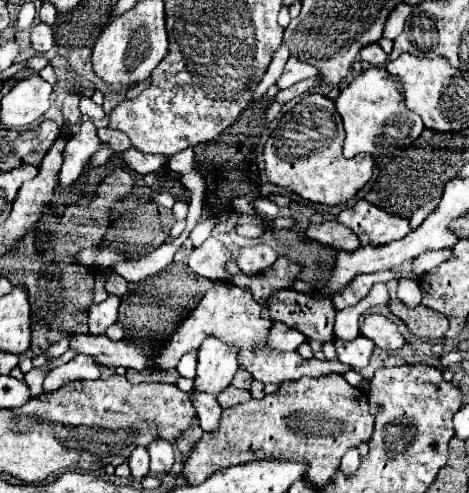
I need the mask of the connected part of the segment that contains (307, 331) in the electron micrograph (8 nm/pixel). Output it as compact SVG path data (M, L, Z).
M280 290L270 298L268 314L272 320L298 328L308 340L328 342L334 328L336 308L332 298L314 298L296 290Z

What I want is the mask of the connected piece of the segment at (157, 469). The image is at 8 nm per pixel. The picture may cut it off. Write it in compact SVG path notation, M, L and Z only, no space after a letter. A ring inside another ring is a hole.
M154 440L148 446L150 452L150 470L154 474L168 474L174 466L174 450L166 440Z

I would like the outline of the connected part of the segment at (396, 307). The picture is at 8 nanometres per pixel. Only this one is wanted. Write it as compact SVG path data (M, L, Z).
M392 298L390 304L388 304L388 310L396 318L400 318L408 326L408 330L418 338L440 340L446 334L446 328L448 328L446 316L436 312L436 310L426 308L422 304L418 308L414 308L414 310L408 310L398 298Z

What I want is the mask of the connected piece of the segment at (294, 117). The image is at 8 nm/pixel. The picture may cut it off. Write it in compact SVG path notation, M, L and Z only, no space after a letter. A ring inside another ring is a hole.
M322 94L302 96L302 100L278 120L266 140L264 158L268 182L288 188L316 204L338 206L348 202L370 180L374 158L358 154L348 160L342 156L342 142L344 128L338 112L334 110L334 102Z

